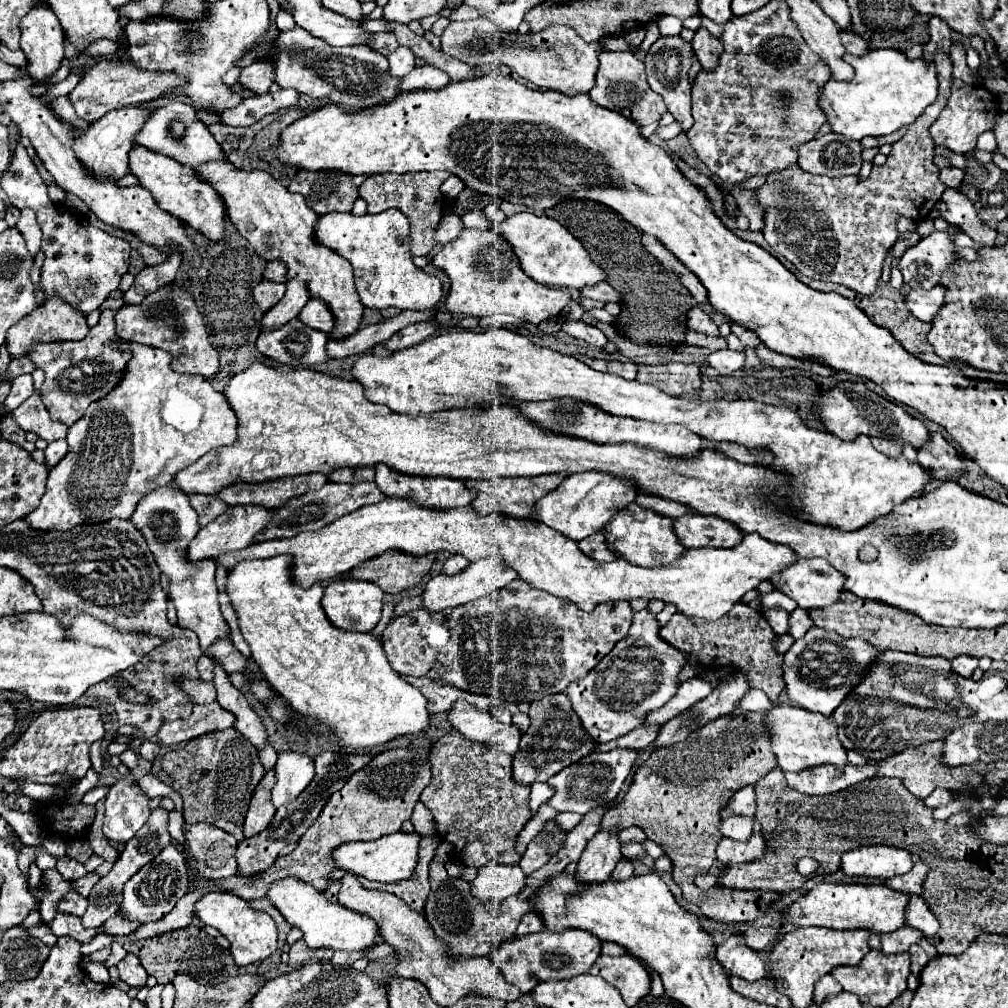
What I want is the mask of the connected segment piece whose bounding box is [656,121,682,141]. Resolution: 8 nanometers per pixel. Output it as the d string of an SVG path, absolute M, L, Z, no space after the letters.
M674 121L674 123L666 125L666 127L658 127L658 129L656 129L656 135L658 135L660 139L666 139L666 141L668 141L668 139L676 137L680 131L682 131L682 127L680 127L680 125Z

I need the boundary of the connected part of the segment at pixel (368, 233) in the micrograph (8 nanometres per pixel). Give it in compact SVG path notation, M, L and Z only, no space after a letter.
M396 209L362 217L336 211L320 215L314 227L314 237L324 247L340 253L346 261L350 261L354 273L354 285L364 307L370 309L398 307L398 309L422 311L422 309L434 309L442 297L440 281L412 263L410 223Z

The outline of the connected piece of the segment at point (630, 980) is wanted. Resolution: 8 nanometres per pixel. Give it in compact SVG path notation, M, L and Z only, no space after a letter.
M628 953L618 957L600 955L588 973L598 975L614 985L620 991L624 1003L628 1003L628 1007L634 1007L650 991L648 971L634 955Z

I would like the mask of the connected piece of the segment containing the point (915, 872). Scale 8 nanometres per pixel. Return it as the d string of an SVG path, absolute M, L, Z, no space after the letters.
M918 861L912 871L908 871L906 875L900 875L900 877L892 877L892 879L886 879L884 885L894 889L894 891L902 891L902 893L910 893L910 895L920 895L922 893L922 883L928 875L928 867Z

